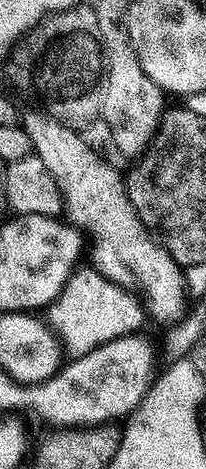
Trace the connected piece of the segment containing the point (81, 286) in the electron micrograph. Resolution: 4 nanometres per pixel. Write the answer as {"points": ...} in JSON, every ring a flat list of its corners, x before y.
{"points":[[77,268,56,300,46,309,46,320,53,333,60,338,63,352,69,358,81,357,99,345,119,337,131,337,144,325,146,309,132,289,106,279,95,268]]}

